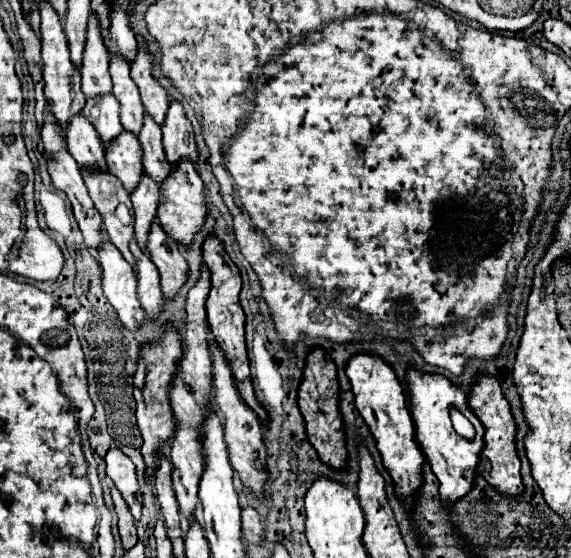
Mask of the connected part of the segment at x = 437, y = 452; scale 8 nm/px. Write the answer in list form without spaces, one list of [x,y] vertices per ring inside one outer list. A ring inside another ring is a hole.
[[[415,368],[407,370],[407,386],[411,392],[411,408],[413,408],[413,420],[415,420],[415,432],[417,432],[417,442],[421,450],[425,452],[437,480],[441,482],[439,486],[439,496],[443,500],[443,506],[449,510],[457,500],[469,494],[473,488],[475,476],[477,476],[477,466],[479,466],[479,452],[483,450],[483,424],[479,422],[477,416],[469,410],[467,396],[463,394],[461,388],[453,386],[445,376],[439,374],[423,374],[417,372]],[[451,408],[457,408],[463,416],[467,416],[473,426],[475,426],[475,438],[469,442],[461,438],[453,424],[451,424]]]

